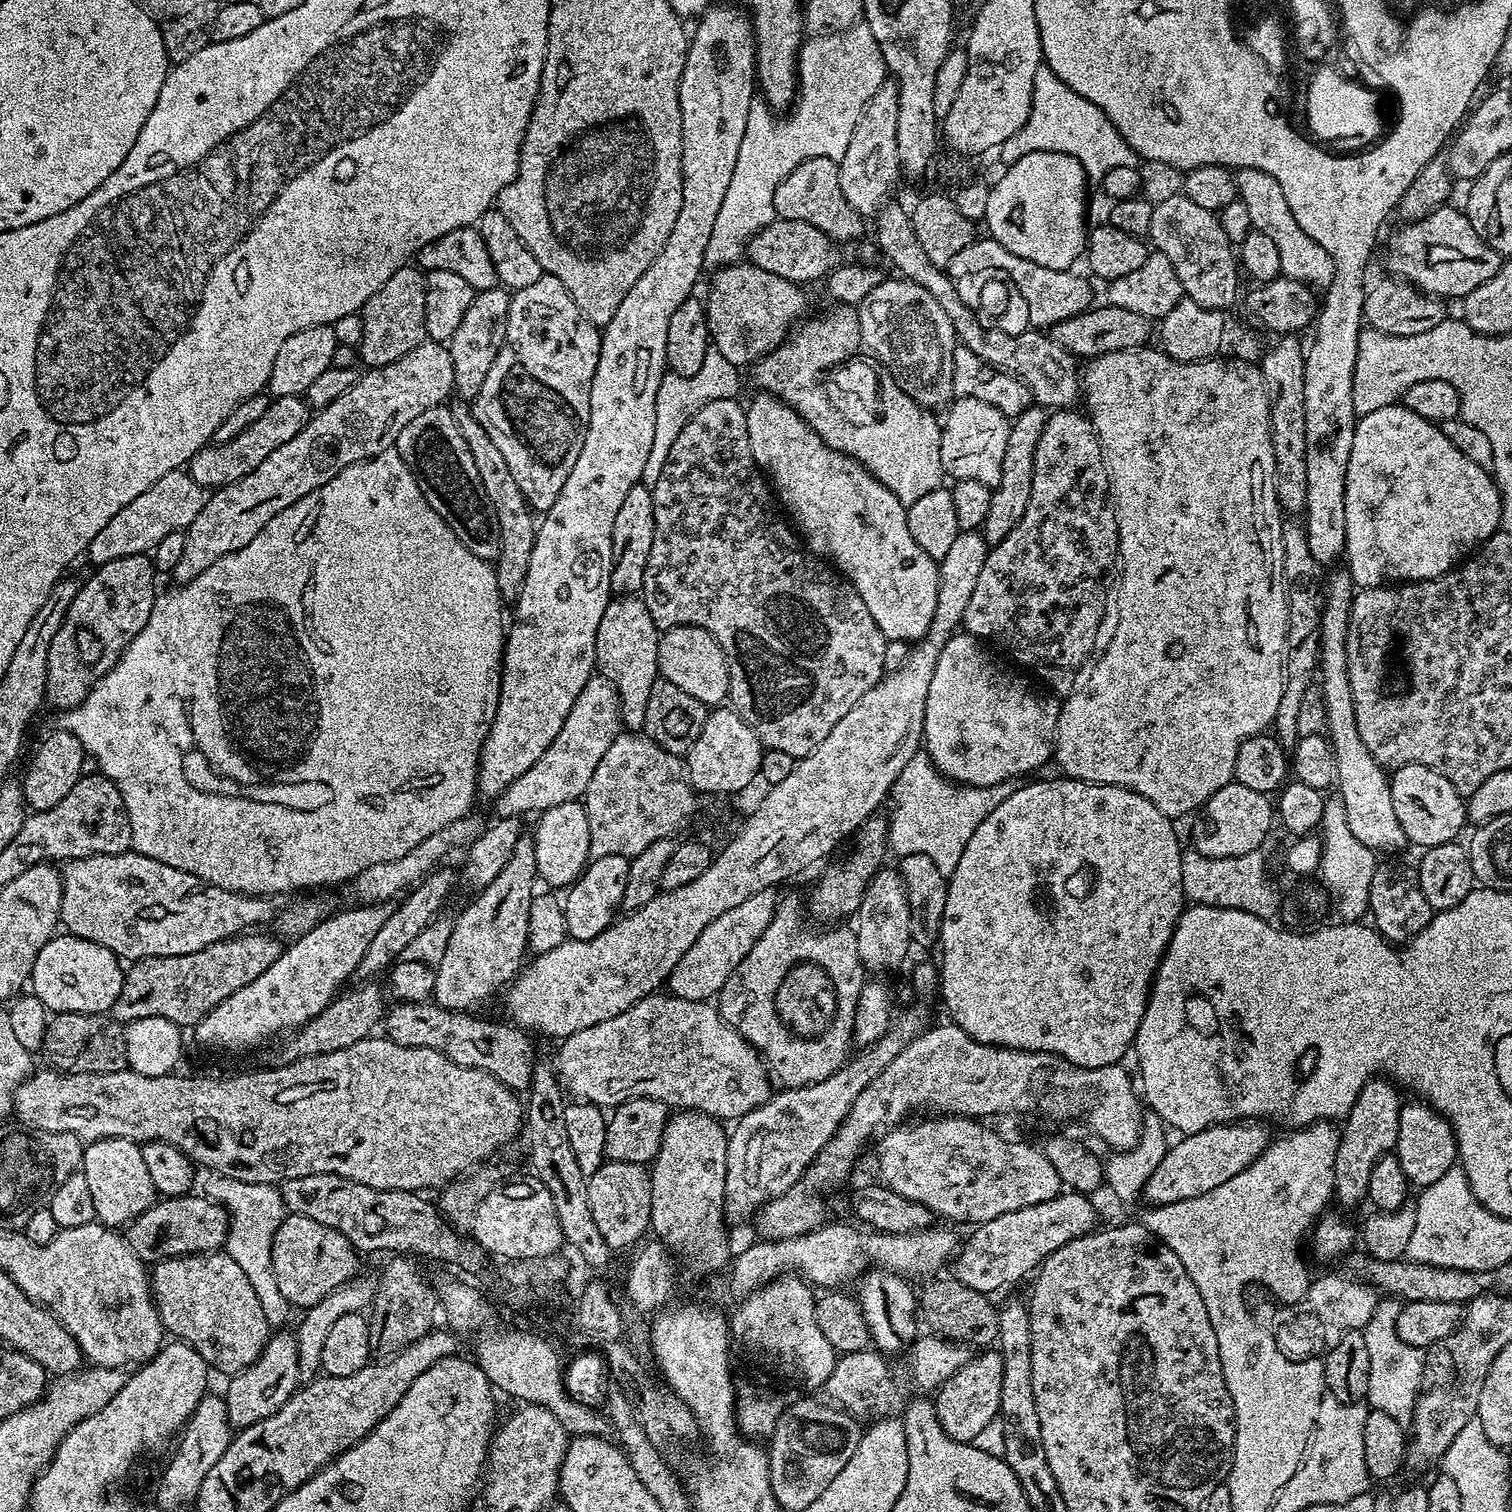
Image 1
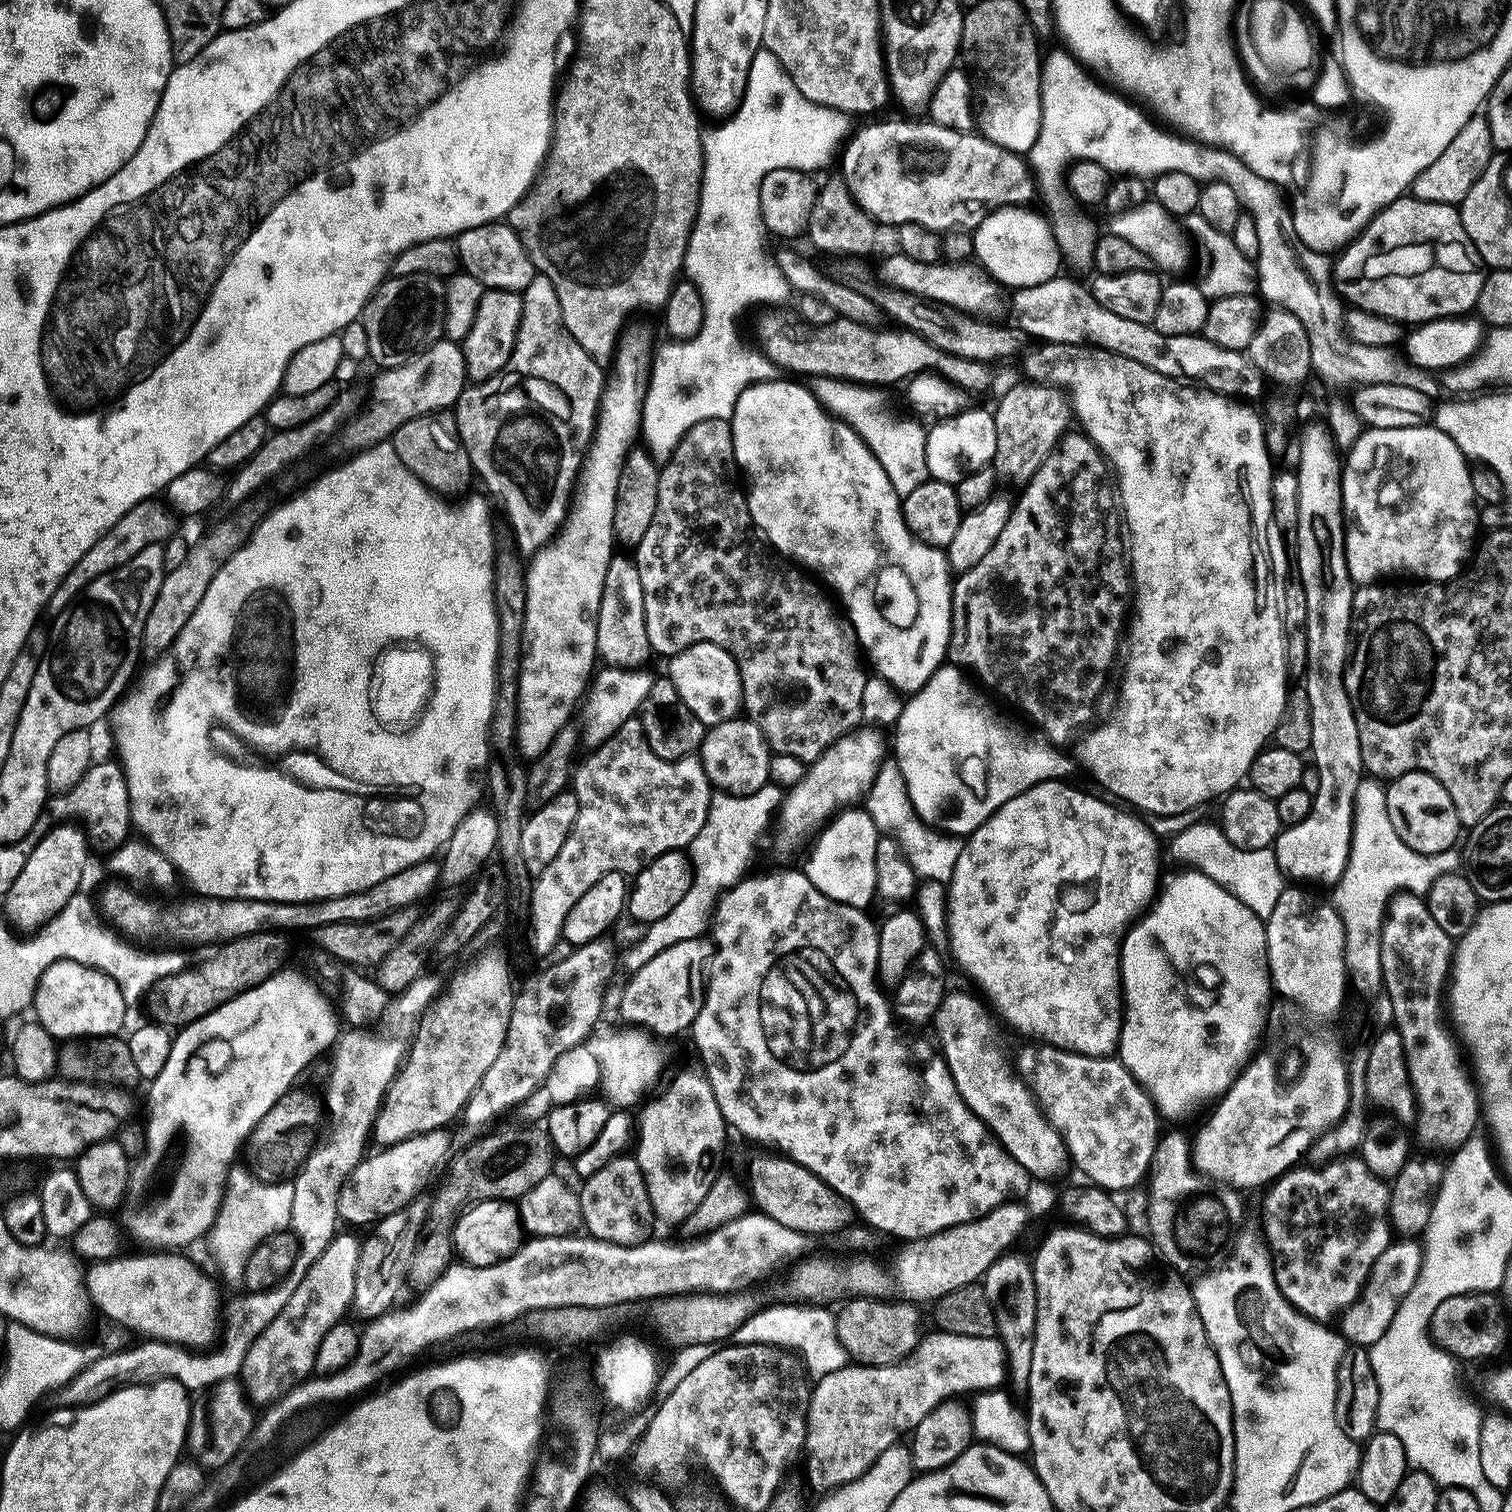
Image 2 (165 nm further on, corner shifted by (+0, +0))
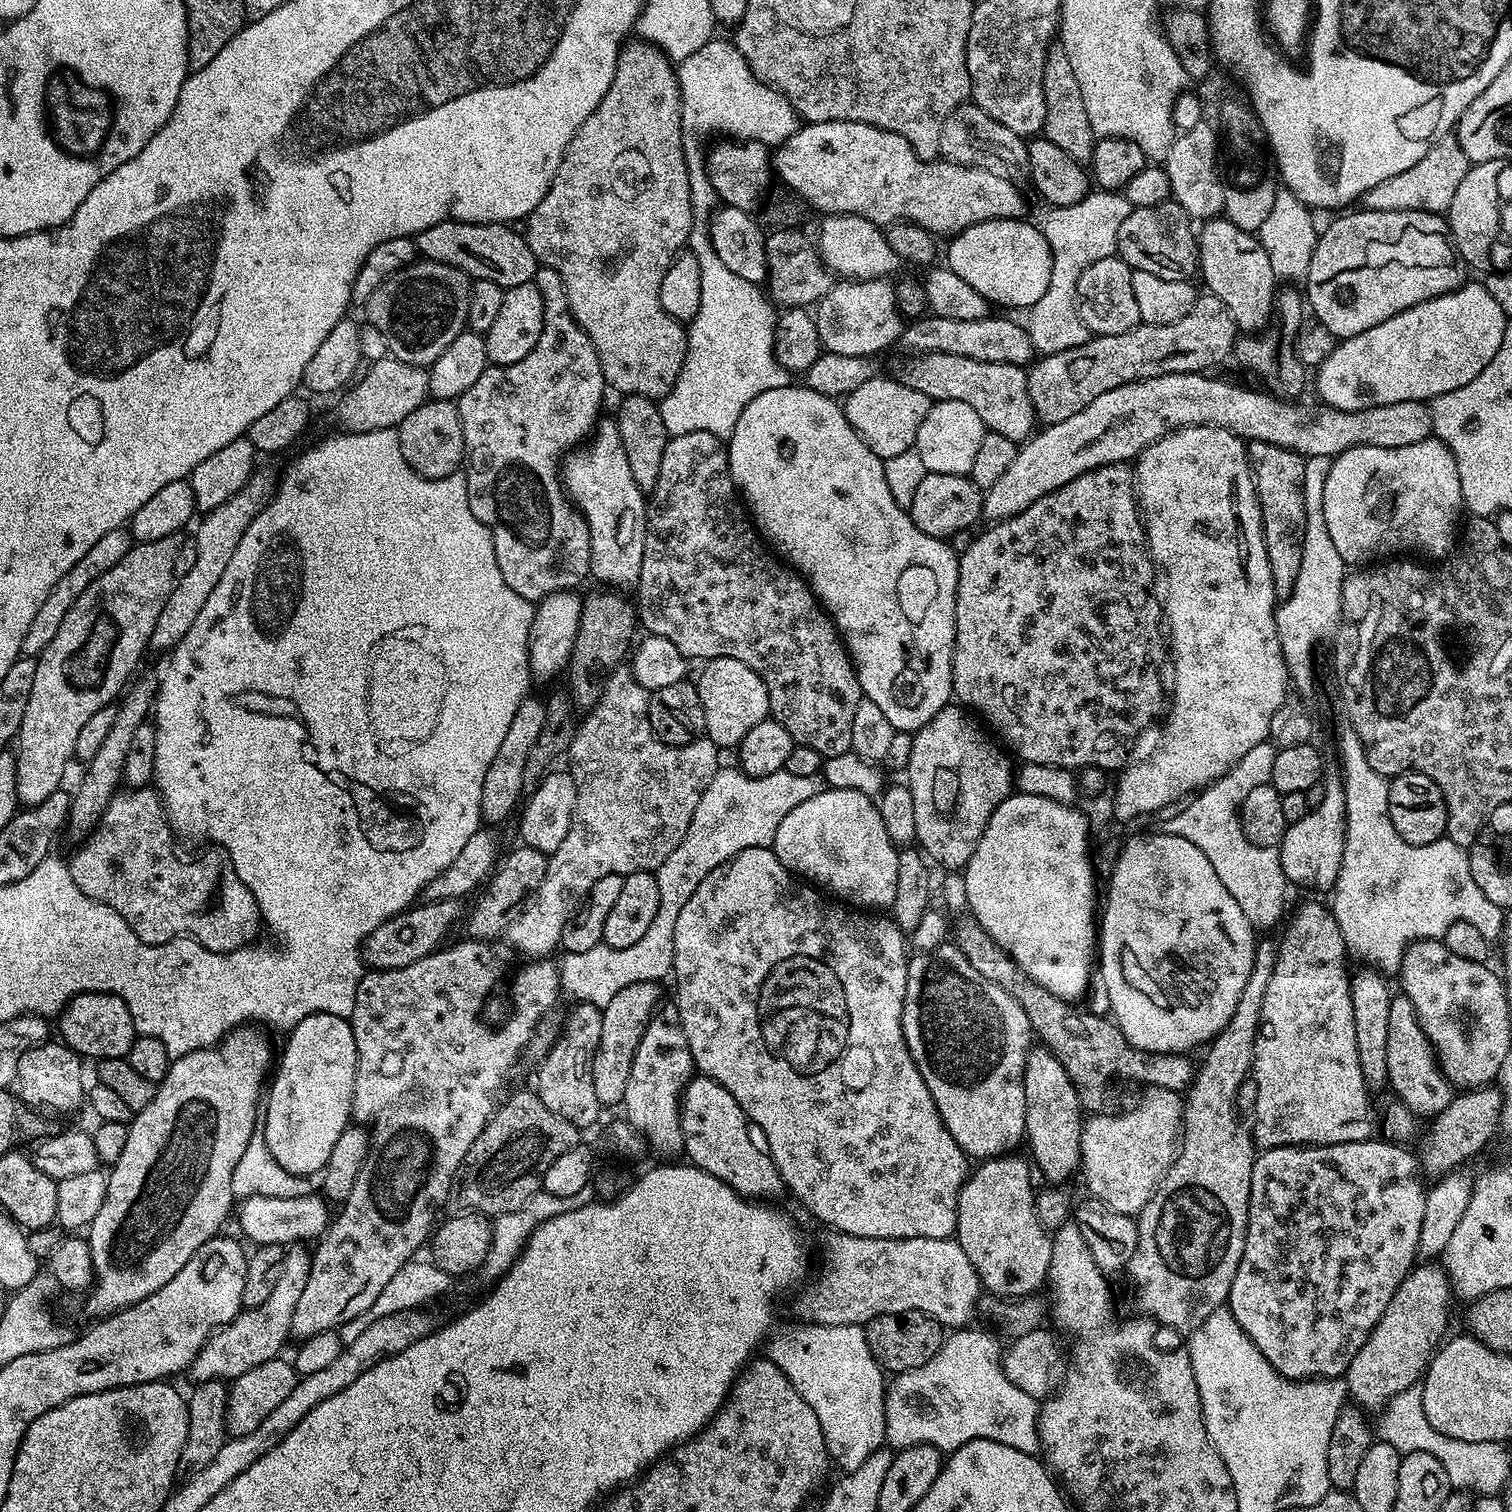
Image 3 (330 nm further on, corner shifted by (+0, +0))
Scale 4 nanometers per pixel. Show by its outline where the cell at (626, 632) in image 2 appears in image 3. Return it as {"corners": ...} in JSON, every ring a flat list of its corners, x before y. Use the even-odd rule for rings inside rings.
{"corners":[[601,419,591,439,563,457,562,487,579,515,588,523,592,551,591,579,601,580,604,583,601,585,612,590,635,589,642,574,650,504,645,492,630,474,630,462,626,459,615,419]]}

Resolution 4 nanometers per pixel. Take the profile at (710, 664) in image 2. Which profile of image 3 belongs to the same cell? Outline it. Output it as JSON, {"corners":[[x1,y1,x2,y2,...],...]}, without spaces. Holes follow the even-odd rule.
{"corners":[[720,656,716,660,707,661,700,672,700,680,695,681,698,698,704,711,704,731,707,739,713,740,717,748,735,749,758,726,758,722,769,719,768,695,766,686,750,666,738,662,734,658]]}

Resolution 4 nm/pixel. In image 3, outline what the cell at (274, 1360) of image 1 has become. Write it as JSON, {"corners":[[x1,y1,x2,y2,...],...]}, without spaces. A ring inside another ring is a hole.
{"corners":[[464,938,461,944,449,943,439,950,431,952,426,958,418,958,418,962,410,962,410,966,402,966,398,970,368,970,360,979,360,985,354,998,354,1010,350,1017,354,1046,356,1047,356,1073,354,1074,354,1098,352,1099,352,1120,360,1126,370,1126,370,1147,368,1157,358,1170,358,1178,354,1182,354,1190,350,1190,350,1198,343,1201,340,1217,331,1221,330,1227,312,1252,310,1278,306,1278,306,1287,302,1290,302,1298,298,1298,298,1306,294,1310,292,1336,306,1341,314,1334,335,1332,346,1322,358,1318,368,1312,370,1306,382,1294,382,1289,402,1266,413,1259,412,1256,420,1247,429,1243,437,1223,436,1211,443,1209,448,1201,448,1191,456,1171,464,1164,470,1146,474,1146,474,1138,482,1134,488,1124,488,1118,496,1111,505,1095,504,1087,508,1084,508,1075,516,1064,523,1048,531,1045,536,1029,549,1015,548,1012,562,996,560,987,560,970,557,961,552,958,528,958,524,964,512,961,513,953,507,948,499,948,499,943,485,942,479,938]]}

